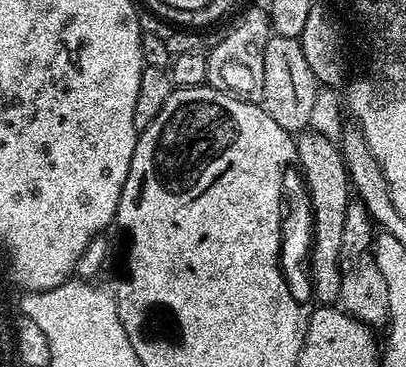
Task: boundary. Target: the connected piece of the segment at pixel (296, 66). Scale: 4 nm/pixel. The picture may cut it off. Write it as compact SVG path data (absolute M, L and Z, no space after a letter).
M273 34L267 40L267 48L263 48L263 96L260 105L264 106L266 112L279 124L279 128L290 132L301 132L306 129L311 120L311 108L315 105L315 96L319 89L319 83L315 72L311 72L311 64L307 64L307 56L303 56L303 48L300 41Z

